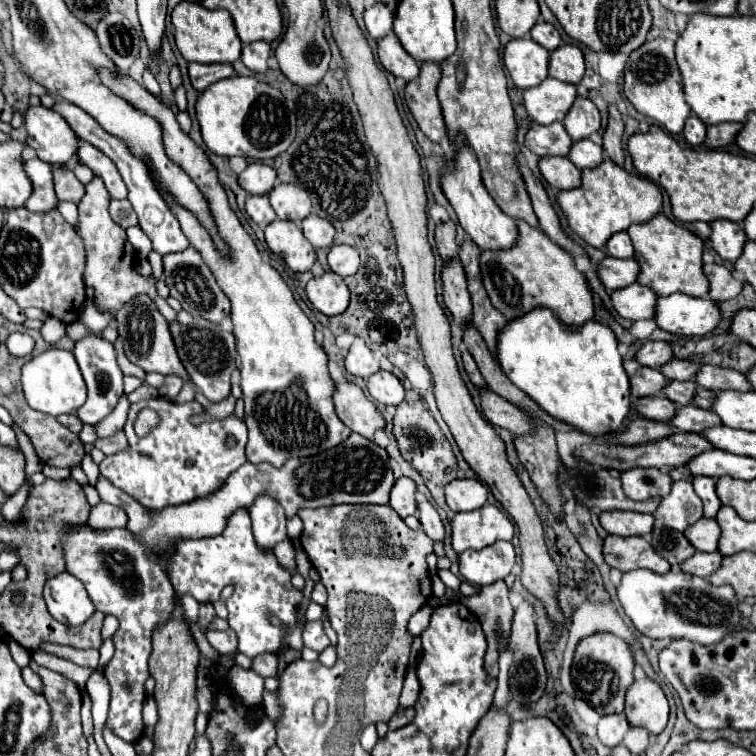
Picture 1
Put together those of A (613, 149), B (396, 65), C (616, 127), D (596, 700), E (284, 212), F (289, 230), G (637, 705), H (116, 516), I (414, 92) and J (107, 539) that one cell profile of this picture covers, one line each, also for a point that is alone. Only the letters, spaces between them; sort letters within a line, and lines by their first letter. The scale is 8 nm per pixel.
A C
B
D
E
F
G
H
I
J

